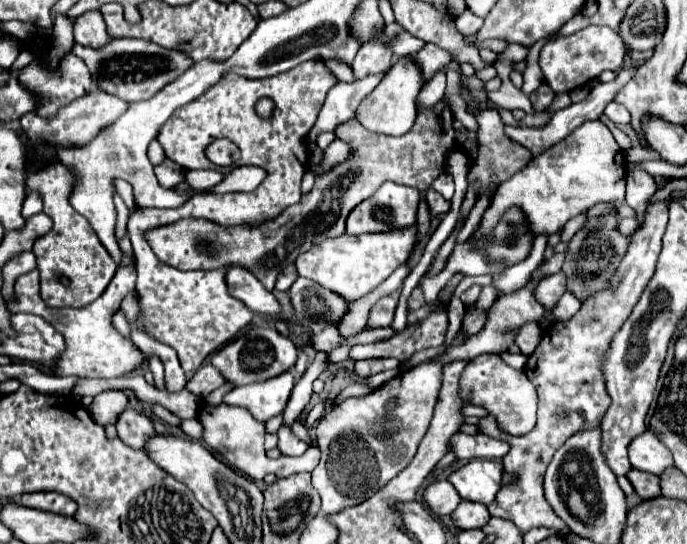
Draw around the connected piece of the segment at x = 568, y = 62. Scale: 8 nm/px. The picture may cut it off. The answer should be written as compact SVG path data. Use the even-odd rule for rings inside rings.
M586 26L570 36L560 36L554 42L546 42L540 50L540 68L544 82L556 92L572 92L574 88L584 86L588 80L594 80L604 70L618 70L624 62L624 42L620 34L608 26Z

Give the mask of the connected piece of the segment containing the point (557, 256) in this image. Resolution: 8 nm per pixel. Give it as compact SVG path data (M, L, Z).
M555 253L543 266L539 266L531 276L530 281L537 278L546 278L561 270L566 253Z

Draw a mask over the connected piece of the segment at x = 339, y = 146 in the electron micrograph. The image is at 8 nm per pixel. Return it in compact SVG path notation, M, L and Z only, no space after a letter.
M336 142L336 144L330 144L326 150L324 150L324 162L320 162L320 166L332 166L332 162L344 162L346 156L348 156L350 146L345 142Z

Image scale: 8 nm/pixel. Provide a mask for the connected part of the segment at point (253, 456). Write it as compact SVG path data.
M202 402L200 412L198 412L198 422L202 424L202 440L204 444L218 452L230 466L238 468L240 472L244 472L248 478L252 480L262 480L268 472L274 472L278 478L284 478L288 474L294 472L312 472L318 466L320 460L320 448L318 446L310 446L302 456L298 458L288 458L288 456L280 456L276 460L268 458L264 452L264 434L266 434L266 424L256 420L248 410L244 410L242 406L228 406L228 404L218 404L218 406L210 406L206 402Z

